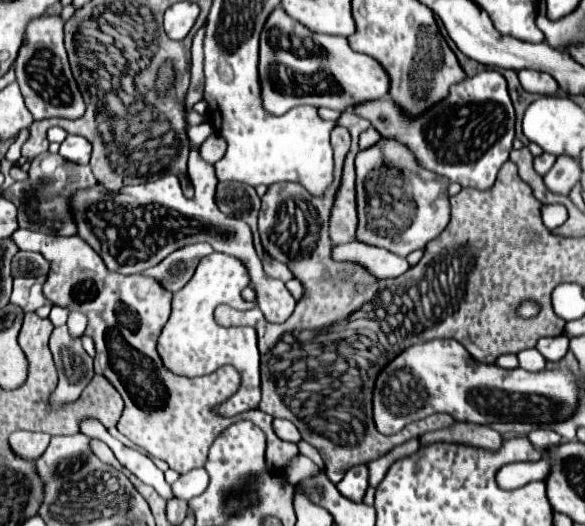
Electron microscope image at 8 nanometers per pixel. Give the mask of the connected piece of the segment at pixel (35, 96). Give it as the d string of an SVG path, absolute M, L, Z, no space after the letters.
M40 17L30 23L26 33L26 41L16 59L16 79L22 89L24 101L28 111L34 119L48 119L48 117L62 117L62 119L78 119L84 115L86 105L82 93L72 77L64 41L62 41L62 27L64 21L60 17Z

